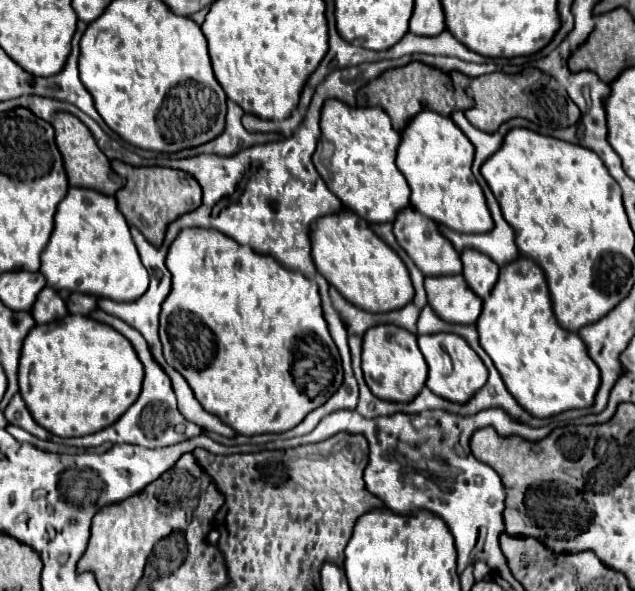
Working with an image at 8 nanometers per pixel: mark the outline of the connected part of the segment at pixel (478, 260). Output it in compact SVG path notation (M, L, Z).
M472 248L462 250L460 256L462 256L462 264L464 264L462 274L464 274L468 286L480 298L486 298L496 284L498 264L492 258L488 258L486 254L482 254L478 250L472 250Z

